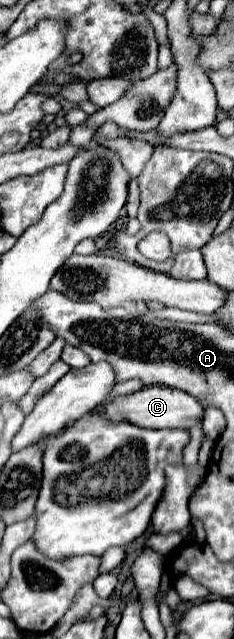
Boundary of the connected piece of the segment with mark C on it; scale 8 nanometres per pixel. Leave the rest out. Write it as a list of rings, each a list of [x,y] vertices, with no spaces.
[[[144,387],[132,395],[126,397],[118,397],[114,399],[108,409],[106,409],[110,419],[126,419],[132,421],[138,427],[146,427],[146,429],[192,429],[194,425],[198,425],[204,417],[204,407],[200,405],[200,401],[192,395],[188,395],[182,389],[174,389],[174,387]]]

